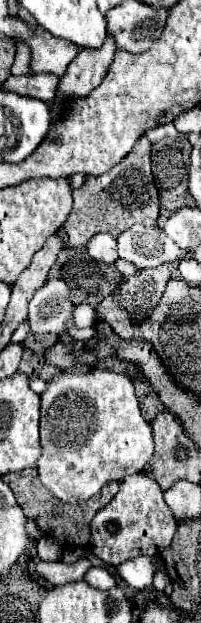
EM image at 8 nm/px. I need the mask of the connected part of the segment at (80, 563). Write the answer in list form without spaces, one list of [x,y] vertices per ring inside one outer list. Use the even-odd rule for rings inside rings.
[[[80,558],[74,564],[64,564],[62,562],[62,566],[60,566],[60,562],[58,564],[48,564],[48,562],[40,560],[38,562],[38,572],[48,582],[52,582],[56,586],[56,584],[64,584],[64,582],[70,582],[70,580],[80,580],[90,566],[92,566],[92,562],[88,558]]]

